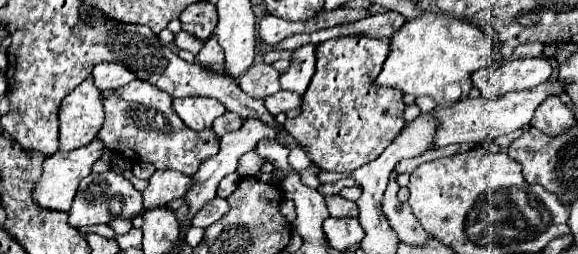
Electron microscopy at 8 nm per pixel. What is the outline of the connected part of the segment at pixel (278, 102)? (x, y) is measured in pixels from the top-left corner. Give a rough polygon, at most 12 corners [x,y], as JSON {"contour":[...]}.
{"contour":[[280,90],[264,100],[272,116],[302,106],[302,96]]}

